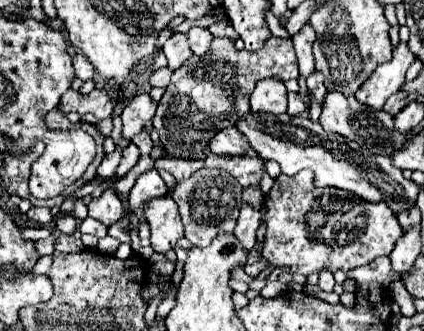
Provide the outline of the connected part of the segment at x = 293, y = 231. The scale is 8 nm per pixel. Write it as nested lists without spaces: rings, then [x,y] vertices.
[[[301,171],[293,177],[279,175],[265,195],[265,241],[263,241],[263,257],[271,271],[275,269],[291,269],[291,273],[319,273],[319,271],[351,271],[355,267],[367,265],[373,259],[389,256],[397,243],[397,235],[403,235],[397,217],[385,203],[367,203],[351,193],[333,189],[333,187],[313,187],[313,175],[309,171]]]

